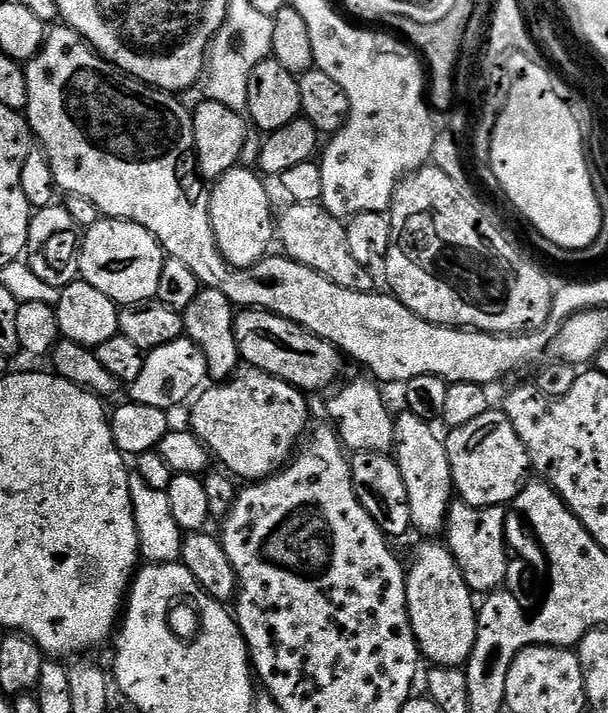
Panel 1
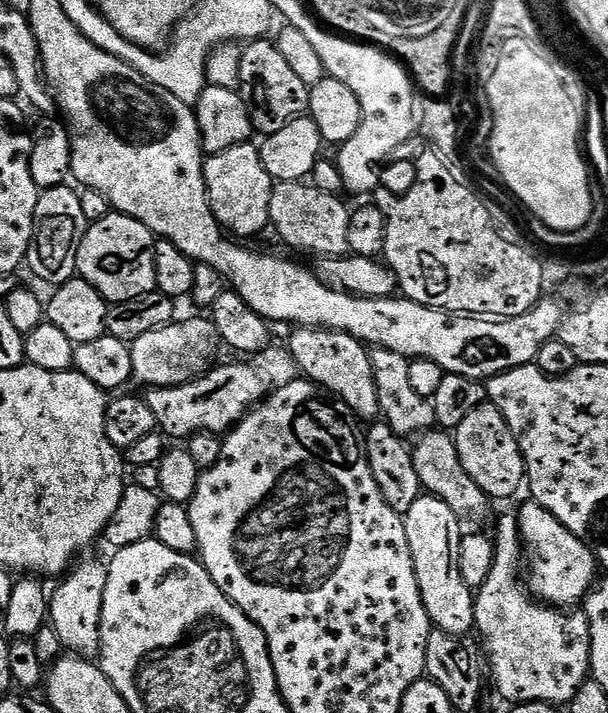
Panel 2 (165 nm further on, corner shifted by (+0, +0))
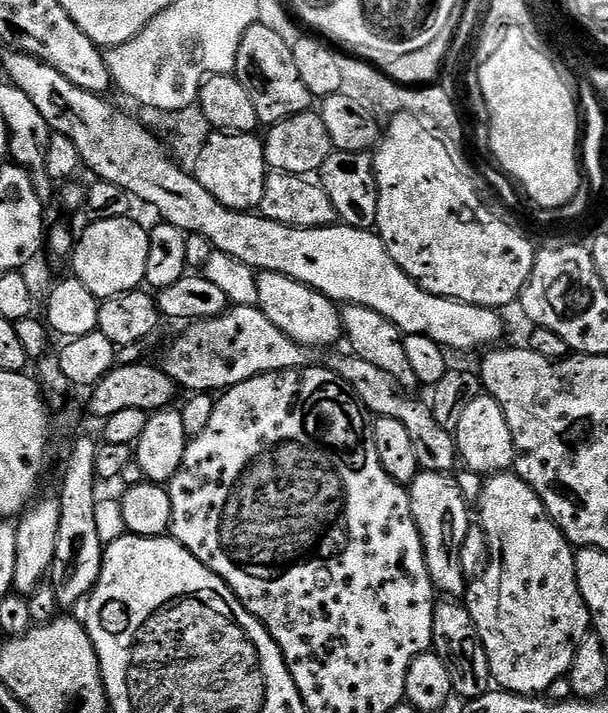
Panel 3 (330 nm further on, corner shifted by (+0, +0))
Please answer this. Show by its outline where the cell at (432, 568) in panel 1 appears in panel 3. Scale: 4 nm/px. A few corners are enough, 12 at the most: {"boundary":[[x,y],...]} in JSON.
{"boundary":[[447,472],[408,488],[432,586],[466,592],[468,504]]}

